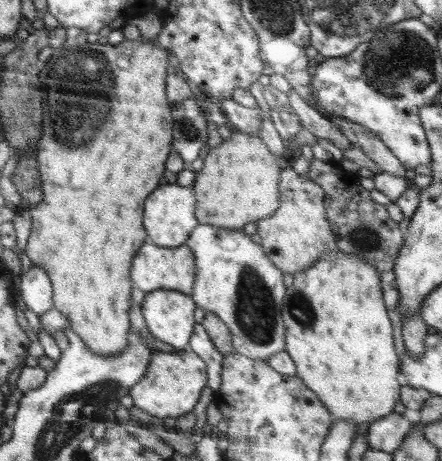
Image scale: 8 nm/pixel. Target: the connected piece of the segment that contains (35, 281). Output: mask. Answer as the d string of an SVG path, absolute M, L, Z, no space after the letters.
M31 264L31 268L20 274L21 278L21 304L23 308L29 308L38 316L49 311L54 305L53 285L47 270Z

